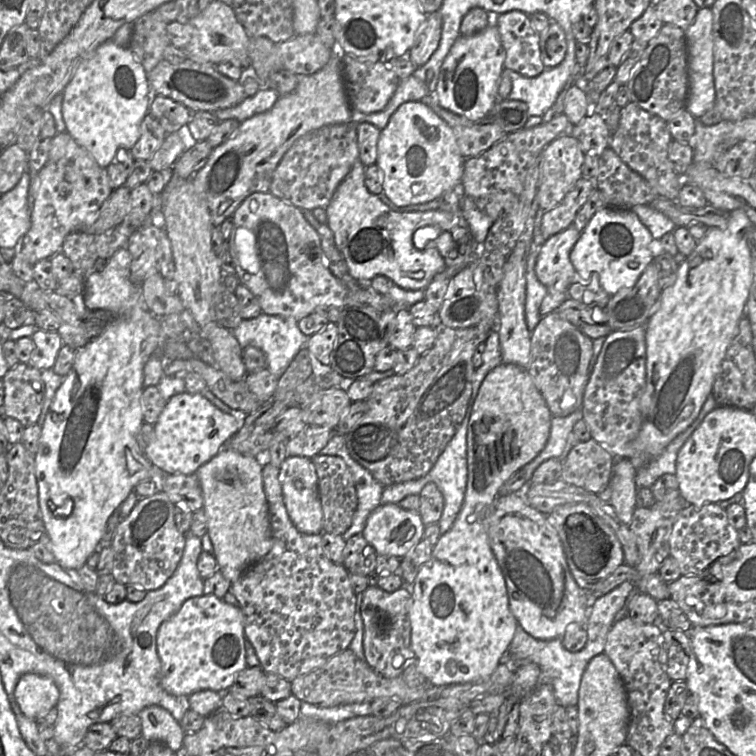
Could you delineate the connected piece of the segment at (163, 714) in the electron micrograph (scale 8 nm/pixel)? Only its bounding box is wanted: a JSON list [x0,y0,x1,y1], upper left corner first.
[138,705,185,752]

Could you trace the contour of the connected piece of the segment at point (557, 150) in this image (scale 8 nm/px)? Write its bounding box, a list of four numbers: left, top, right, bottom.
[538,135,586,211]

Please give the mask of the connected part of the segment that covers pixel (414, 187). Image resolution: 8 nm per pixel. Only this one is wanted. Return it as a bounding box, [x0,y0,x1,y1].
[376,101,466,207]

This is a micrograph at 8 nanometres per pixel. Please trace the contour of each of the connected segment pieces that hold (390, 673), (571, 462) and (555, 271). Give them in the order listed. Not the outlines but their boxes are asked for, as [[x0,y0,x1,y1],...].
[[361,586,415,678],[561,438,615,494],[535,225,581,290]]

